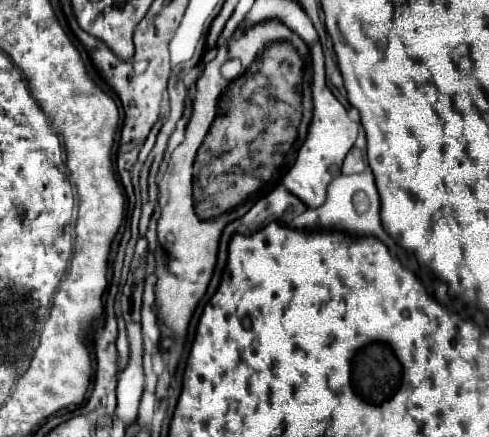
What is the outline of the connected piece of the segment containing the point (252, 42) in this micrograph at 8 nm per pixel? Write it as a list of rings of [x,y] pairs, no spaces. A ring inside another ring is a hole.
[[[270,20],[248,28],[238,40],[228,40],[228,58],[240,58],[242,72],[246,72],[246,68],[250,68],[250,64],[254,62],[256,54],[272,42],[290,42],[292,46],[302,46],[302,54],[308,54],[308,46],[294,32],[290,32],[284,24]]]

